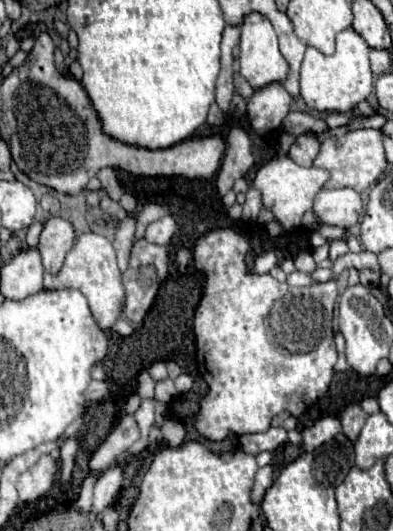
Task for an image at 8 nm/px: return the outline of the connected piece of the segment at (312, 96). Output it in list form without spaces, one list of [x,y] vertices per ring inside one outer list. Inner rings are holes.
[[[345,29],[337,35],[337,51],[331,57],[307,47],[301,63],[301,97],[309,109],[319,113],[351,113],[357,103],[367,99],[371,89],[373,75],[369,69],[369,45],[353,29]]]

